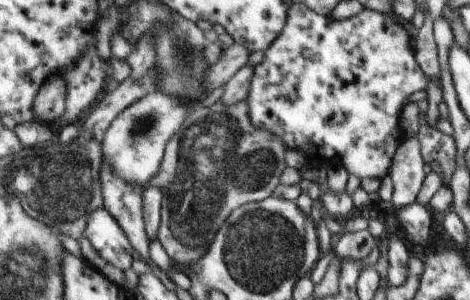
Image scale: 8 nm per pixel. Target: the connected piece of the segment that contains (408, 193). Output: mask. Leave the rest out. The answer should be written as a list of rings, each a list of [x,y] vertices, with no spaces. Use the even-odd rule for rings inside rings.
[[[418,136],[407,138],[396,150],[389,172],[394,188],[390,204],[396,211],[415,202],[426,176],[424,163]]]

